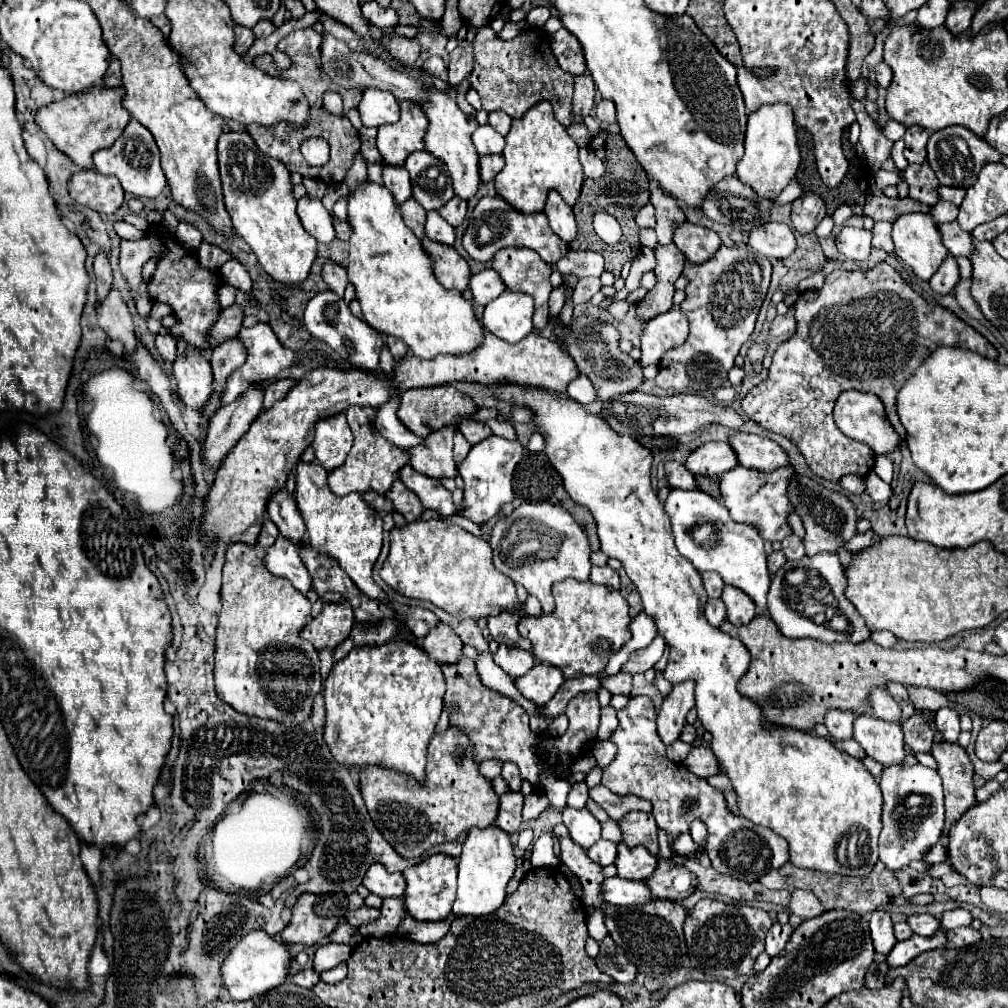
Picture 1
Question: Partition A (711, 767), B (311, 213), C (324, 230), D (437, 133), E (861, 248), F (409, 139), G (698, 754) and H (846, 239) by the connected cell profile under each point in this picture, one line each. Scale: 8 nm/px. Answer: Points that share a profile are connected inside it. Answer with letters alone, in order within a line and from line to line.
A G
B C
D
E H
F

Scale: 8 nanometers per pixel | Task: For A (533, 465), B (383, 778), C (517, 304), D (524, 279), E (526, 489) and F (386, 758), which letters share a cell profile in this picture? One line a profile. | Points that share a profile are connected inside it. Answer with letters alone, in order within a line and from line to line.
A E
B
C
D
F

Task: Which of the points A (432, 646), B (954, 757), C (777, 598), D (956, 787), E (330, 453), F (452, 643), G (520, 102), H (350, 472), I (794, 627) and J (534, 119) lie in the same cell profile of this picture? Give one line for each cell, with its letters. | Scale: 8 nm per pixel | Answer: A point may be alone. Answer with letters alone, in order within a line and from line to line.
A F
B D
C I
E
G
H
J

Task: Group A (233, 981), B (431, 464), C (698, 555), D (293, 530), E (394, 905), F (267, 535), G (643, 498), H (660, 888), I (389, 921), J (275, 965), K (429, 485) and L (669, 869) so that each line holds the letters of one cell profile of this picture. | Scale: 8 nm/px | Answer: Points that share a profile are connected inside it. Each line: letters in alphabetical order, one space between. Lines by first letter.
A J
B
C
D
E I
F
G
H L
K

